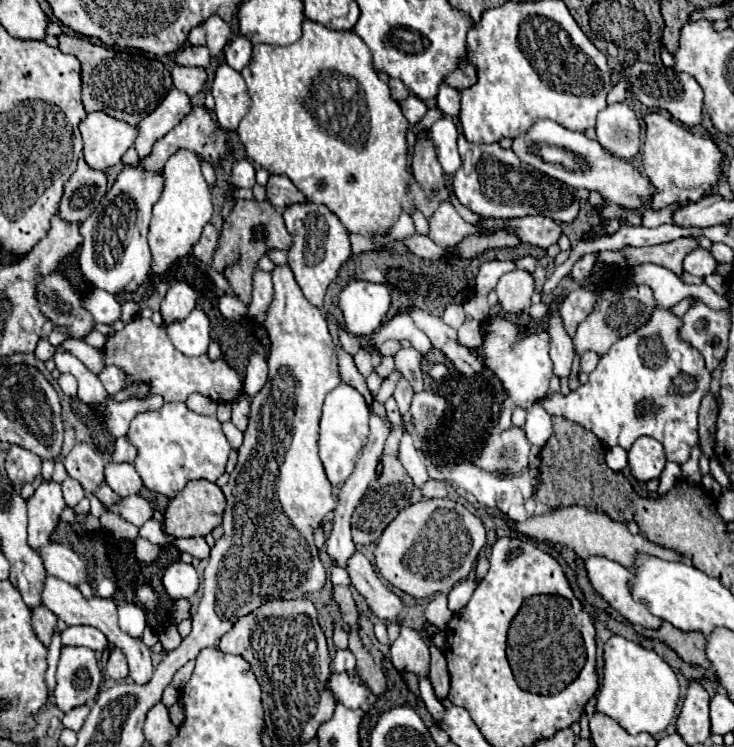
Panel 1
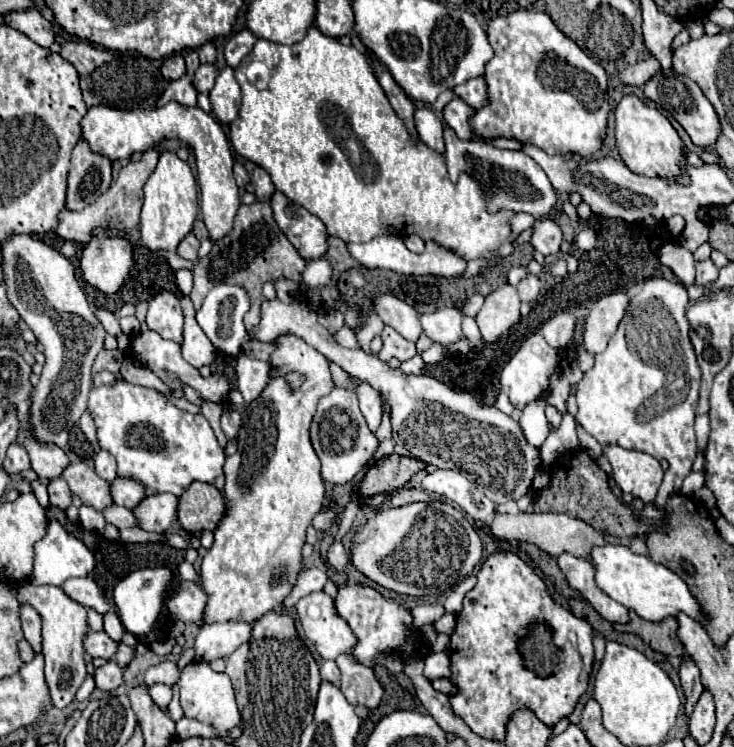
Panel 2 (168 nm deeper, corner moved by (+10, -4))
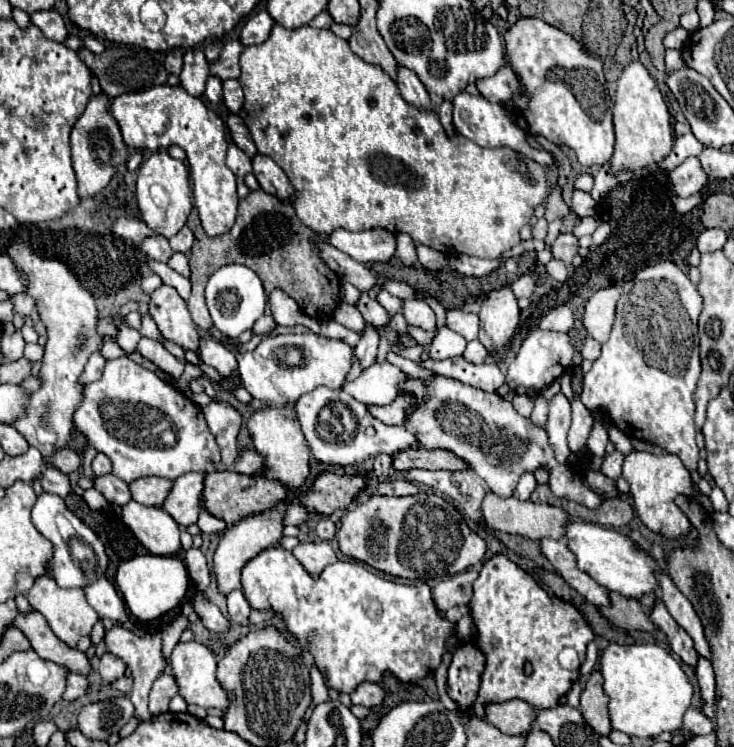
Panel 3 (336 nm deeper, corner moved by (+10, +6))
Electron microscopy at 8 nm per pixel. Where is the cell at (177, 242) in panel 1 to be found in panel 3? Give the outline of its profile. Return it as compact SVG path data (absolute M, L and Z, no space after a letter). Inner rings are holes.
M166 150L152 154L138 170L136 198L138 198L138 208L142 212L142 220L156 234L164 238L174 236L186 224L190 210L192 210L192 190L190 190L190 178L188 178L186 164L182 160L172 158Z

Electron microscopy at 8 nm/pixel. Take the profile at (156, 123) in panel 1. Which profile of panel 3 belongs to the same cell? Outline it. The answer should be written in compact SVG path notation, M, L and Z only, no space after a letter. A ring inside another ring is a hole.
M190 48L184 54L184 68L180 74L180 84L192 96L204 94L204 84L208 78L208 60L200 48Z

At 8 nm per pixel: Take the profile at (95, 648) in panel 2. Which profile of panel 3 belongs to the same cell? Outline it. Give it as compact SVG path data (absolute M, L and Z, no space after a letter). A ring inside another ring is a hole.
M114 626L110 630L104 632L104 644L106 650L120 656L132 670L134 676L134 688L130 694L130 700L134 704L134 716L140 722L146 722L146 718L152 718L152 714L148 712L148 692L152 688L152 682L164 672L166 660L162 658L162 644L160 644L160 634L146 634L146 636L136 636L134 632L126 630L124 626Z

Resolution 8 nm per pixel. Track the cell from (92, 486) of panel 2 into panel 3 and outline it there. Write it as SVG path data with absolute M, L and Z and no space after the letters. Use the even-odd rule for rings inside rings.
M104 474L104 476L94 476L92 478L94 482L94 488L98 492L104 494L104 498L110 502L110 504L118 504L118 506L124 506L126 502L130 502L130 490L128 490L128 484L120 478L116 478L114 474Z

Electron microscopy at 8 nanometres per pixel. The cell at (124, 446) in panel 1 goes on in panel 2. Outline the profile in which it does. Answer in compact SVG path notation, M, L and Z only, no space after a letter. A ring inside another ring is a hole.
M100 450L94 456L94 470L100 478L112 482L116 478L116 460L114 460L114 456L110 456L110 452L106 452L106 450Z

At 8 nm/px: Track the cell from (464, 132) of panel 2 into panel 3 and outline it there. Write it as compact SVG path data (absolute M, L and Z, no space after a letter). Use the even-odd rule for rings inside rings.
M456 94L454 100L454 128L458 134L466 136L468 140L476 142L478 146L484 146L484 148L502 148L502 146L508 146L512 150L520 150L524 152L528 158L532 158L534 162L538 162L540 166L554 166L554 158L552 154L548 154L546 150L534 150L526 144L526 132L522 132L512 120L510 116L506 114L504 106L500 104L492 104L488 102L486 98L482 96L472 96L472 94Z

